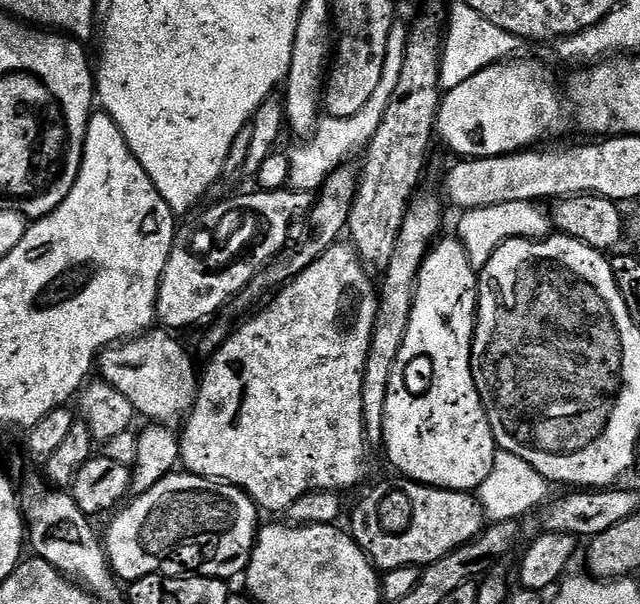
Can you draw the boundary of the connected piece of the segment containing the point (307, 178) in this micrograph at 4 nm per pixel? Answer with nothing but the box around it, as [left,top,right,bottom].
[287,18,409,194]

